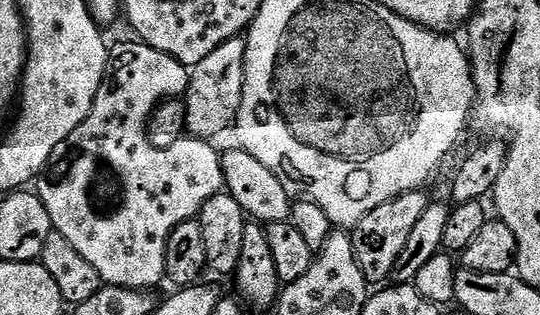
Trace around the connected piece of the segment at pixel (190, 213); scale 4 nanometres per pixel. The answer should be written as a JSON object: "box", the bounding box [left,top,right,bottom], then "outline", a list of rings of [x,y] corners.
{"box":[37,41,224,291],"outline":[[[142,41],[134,42],[119,43],[115,48],[113,46],[110,48],[107,57],[107,71],[97,89],[93,109],[89,109],[89,117],[85,117],[85,121],[81,121],[81,125],[77,125],[77,129],[73,129],[73,133],[52,153],[51,162],[43,168],[43,173],[37,180],[37,186],[39,186],[37,194],[49,213],[52,228],[62,233],[71,242],[73,249],[77,249],[77,253],[81,253],[81,257],[85,257],[85,261],[89,261],[89,265],[93,265],[93,269],[97,269],[97,273],[101,273],[104,284],[145,291],[155,289],[159,282],[167,279],[167,246],[173,229],[177,229],[177,225],[181,225],[185,221],[196,218],[199,210],[205,205],[205,201],[209,201],[209,197],[218,195],[224,190],[223,161],[220,152],[218,150],[215,152],[216,144],[206,139],[184,137],[178,139],[173,145],[169,145],[169,149],[153,149],[153,145],[149,145],[149,141],[145,137],[145,121],[152,103],[155,103],[155,99],[159,99],[159,95],[170,99],[186,96],[191,77],[188,68],[173,57],[169,57],[169,53],[161,53]]]}

